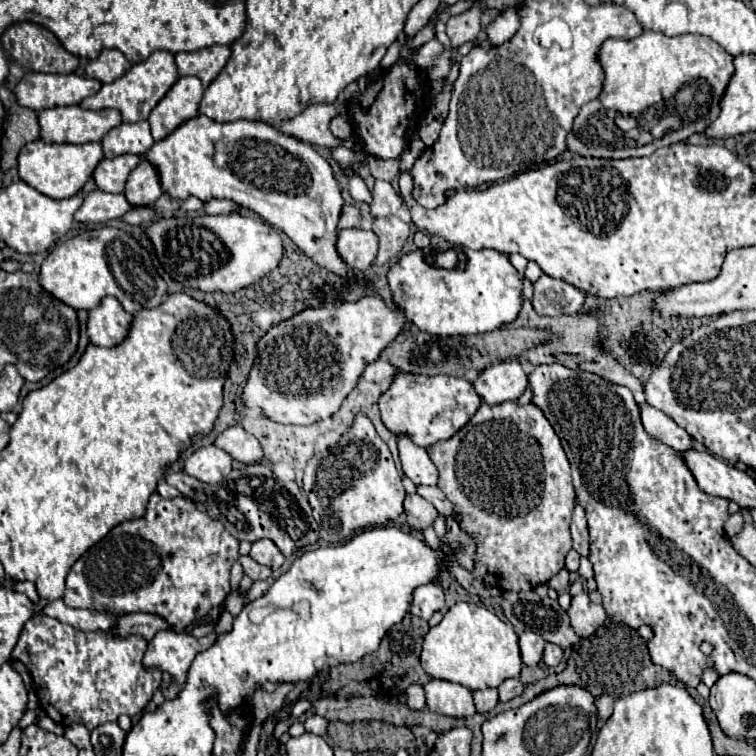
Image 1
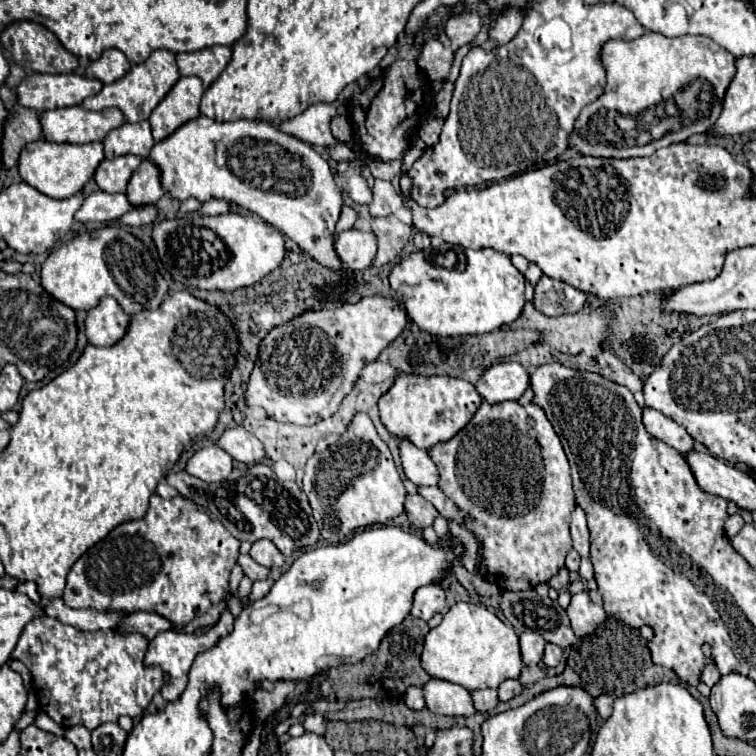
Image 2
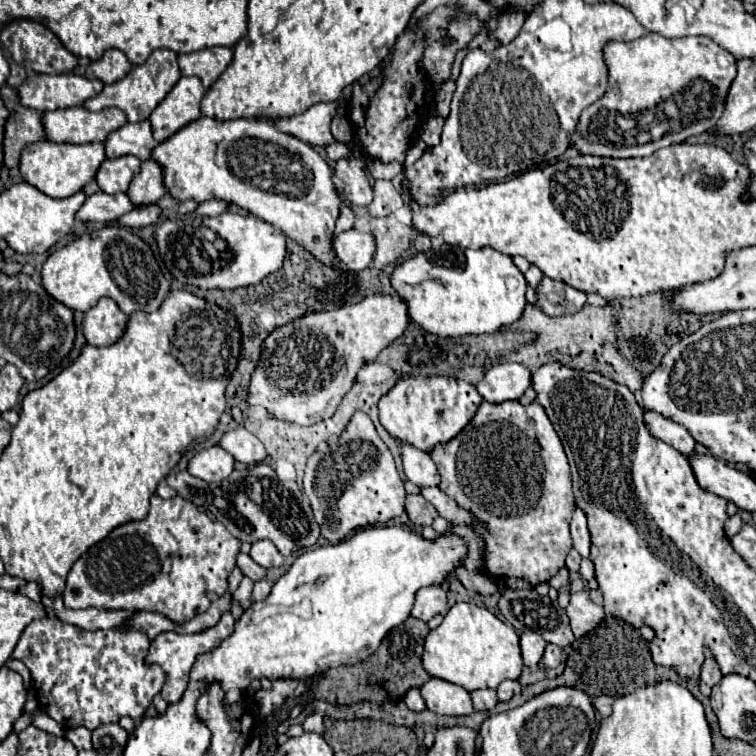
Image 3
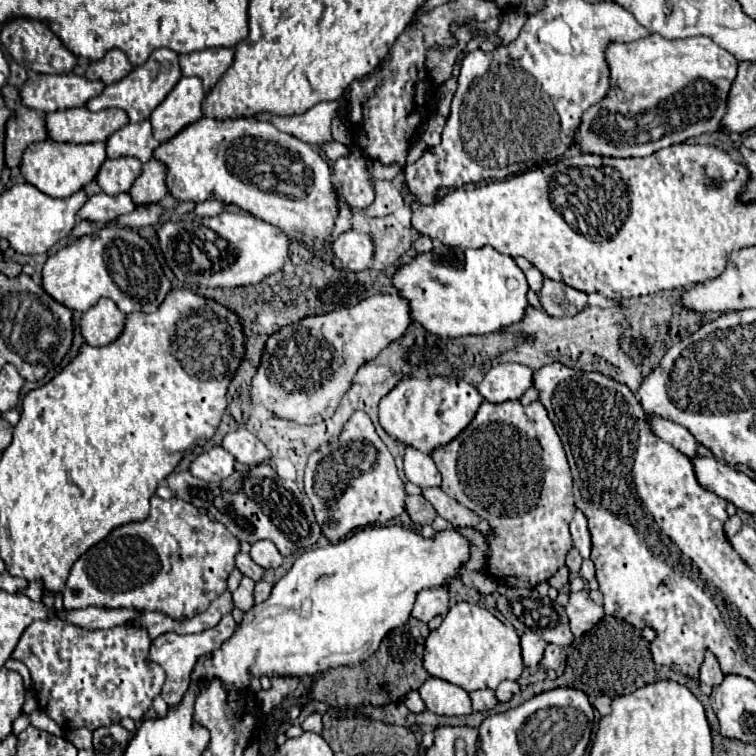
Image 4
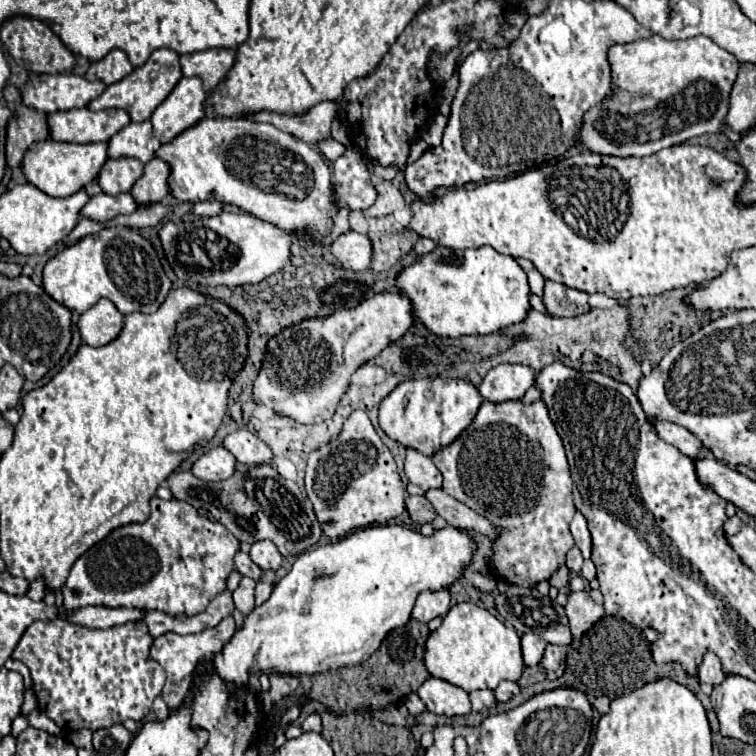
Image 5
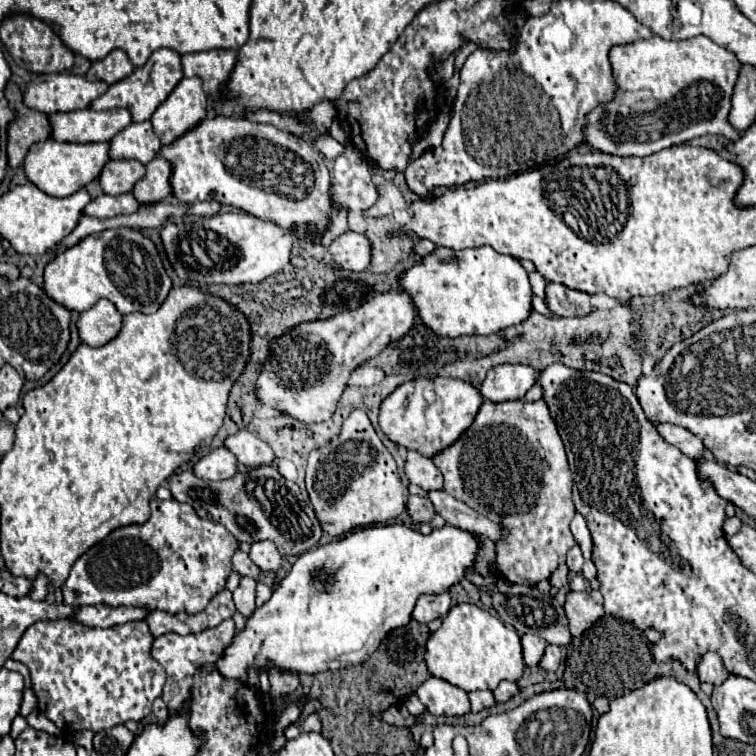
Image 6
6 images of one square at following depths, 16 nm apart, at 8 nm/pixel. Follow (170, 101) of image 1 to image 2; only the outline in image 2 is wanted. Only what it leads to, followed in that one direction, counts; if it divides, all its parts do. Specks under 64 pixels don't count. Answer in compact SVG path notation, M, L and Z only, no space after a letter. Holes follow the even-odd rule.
M196 76L180 78L166 98L152 110L150 124L156 142L174 134L182 124L200 116L200 98L204 96L204 86Z

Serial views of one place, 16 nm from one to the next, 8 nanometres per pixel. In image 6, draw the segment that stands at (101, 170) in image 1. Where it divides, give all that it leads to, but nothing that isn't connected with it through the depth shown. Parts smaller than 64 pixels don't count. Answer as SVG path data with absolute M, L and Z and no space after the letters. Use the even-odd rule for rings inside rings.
M110 160L102 174L100 174L100 186L106 194L126 194L132 192L134 184L142 180L146 174L144 164L136 160Z

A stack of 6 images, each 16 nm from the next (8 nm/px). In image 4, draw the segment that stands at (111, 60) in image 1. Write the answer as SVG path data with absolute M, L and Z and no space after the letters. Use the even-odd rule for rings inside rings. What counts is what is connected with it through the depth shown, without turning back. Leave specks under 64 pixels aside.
M110 50L98 62L92 62L86 70L88 80L102 80L104 84L114 84L132 72L132 64L122 50Z

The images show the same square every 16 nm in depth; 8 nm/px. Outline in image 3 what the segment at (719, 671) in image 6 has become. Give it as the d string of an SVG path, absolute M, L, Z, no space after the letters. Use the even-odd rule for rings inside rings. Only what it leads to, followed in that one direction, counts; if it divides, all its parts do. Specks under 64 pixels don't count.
M708 647L704 648L704 655L706 657L706 662L702 666L702 672L700 672L700 682L708 684L708 686L716 686L724 676L716 664L716 658L712 656L712 653Z

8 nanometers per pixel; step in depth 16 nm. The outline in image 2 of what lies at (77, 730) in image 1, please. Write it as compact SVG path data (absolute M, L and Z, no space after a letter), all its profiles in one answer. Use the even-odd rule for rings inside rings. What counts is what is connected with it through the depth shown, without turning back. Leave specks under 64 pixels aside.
M68 728L66 730L66 738L78 748L78 750L92 750L92 744L90 744L90 730L88 728Z

